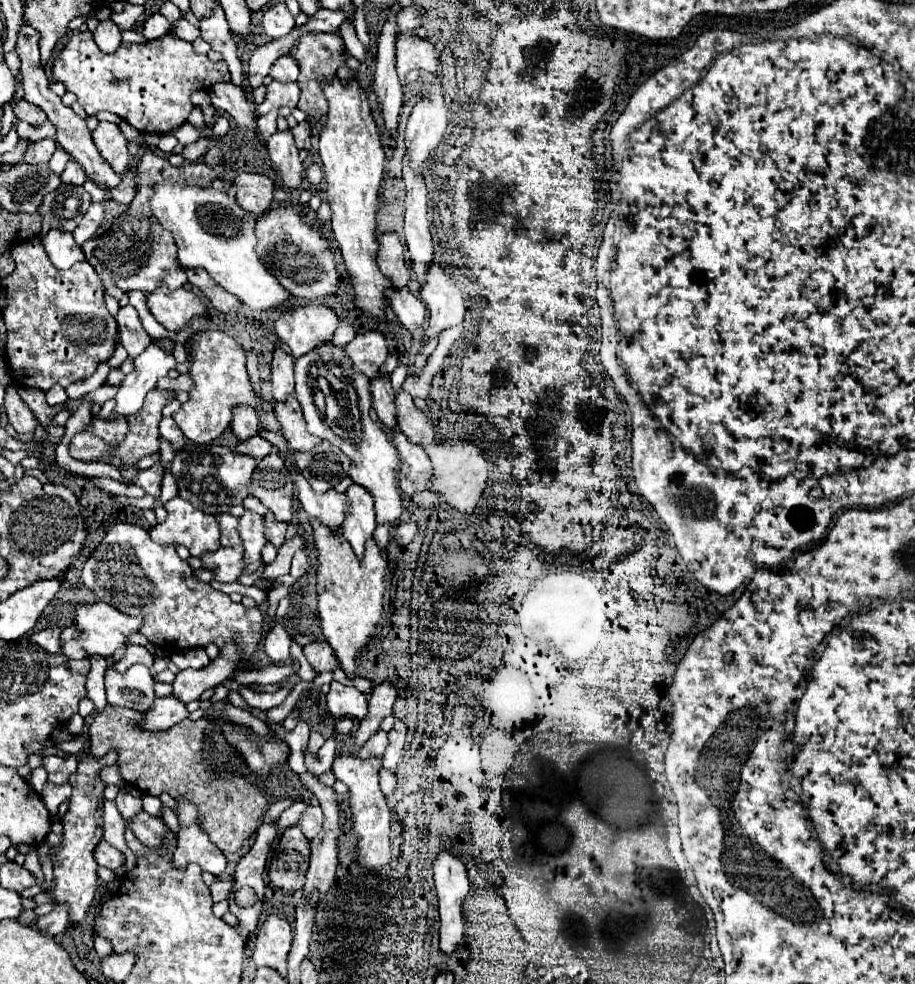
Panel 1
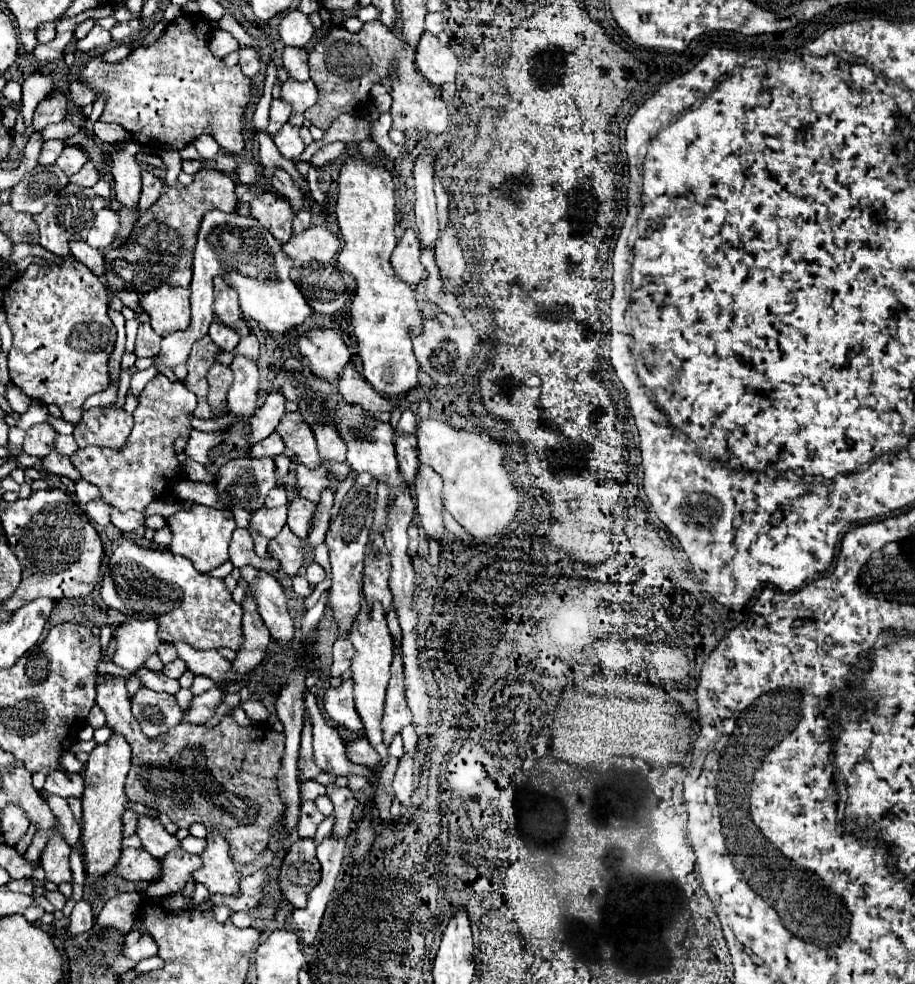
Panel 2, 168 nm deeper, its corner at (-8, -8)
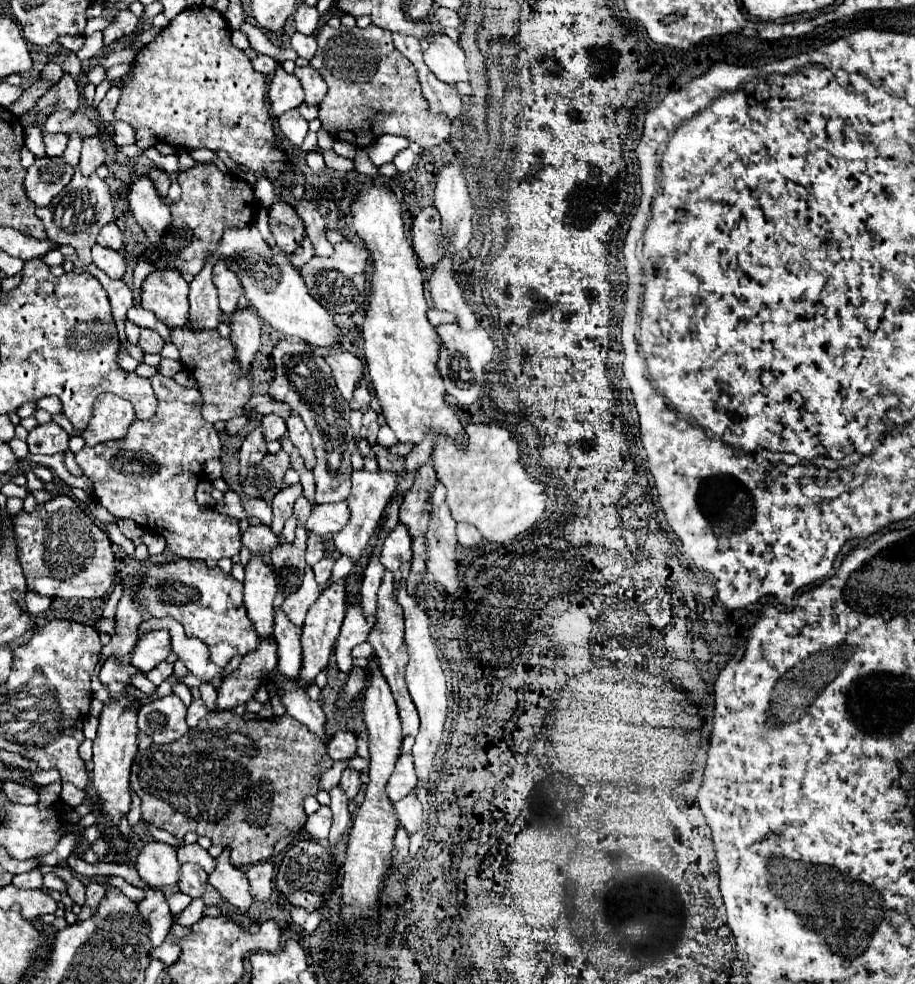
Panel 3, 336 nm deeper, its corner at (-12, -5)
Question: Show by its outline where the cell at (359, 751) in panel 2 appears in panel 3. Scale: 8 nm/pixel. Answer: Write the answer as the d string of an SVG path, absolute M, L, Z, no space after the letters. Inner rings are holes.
M336 733L330 743L328 743L328 755L334 761L340 759L352 759L358 755L358 745L356 745L356 735L354 733Z

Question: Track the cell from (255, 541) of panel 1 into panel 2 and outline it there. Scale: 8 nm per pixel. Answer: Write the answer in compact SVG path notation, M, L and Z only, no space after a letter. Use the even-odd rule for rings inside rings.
M286 506L280 508L260 508L252 514L252 522L250 522L262 536L266 538L274 538L276 532L282 530L282 526L286 524Z

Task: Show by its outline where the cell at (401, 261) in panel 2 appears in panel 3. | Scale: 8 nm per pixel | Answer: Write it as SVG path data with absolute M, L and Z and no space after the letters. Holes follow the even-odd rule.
M426 207L422 209L414 223L412 223L412 245L416 241L416 247L414 247L414 253L418 255L418 259L424 263L424 265L436 265L442 257L442 251L438 247L434 247L434 239L442 239L446 245L448 241L442 237L442 231L440 231L440 215L434 207Z

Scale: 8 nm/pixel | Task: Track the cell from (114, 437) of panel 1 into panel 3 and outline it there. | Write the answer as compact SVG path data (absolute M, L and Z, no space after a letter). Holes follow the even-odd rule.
M112 393L98 395L94 401L94 413L88 427L82 431L82 437L88 447L94 447L102 441L122 439L134 419L136 411L130 401Z

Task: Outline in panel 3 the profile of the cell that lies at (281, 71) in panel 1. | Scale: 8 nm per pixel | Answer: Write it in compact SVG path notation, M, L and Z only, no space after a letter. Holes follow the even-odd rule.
M302 33L292 35L292 49L298 53L302 59L312 59L316 53L316 37L306 37Z

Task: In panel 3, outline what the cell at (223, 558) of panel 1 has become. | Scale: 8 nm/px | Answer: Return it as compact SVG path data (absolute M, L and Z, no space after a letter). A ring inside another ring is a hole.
M282 609L274 611L274 639L278 645L278 671L284 675L290 675L292 679L298 679L298 667L300 667L300 627L294 625Z

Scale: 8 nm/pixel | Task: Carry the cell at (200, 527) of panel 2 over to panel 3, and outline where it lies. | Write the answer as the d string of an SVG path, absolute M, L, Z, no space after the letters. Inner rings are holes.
M154 375L150 383L158 399L158 413L146 421L136 419L120 441L80 449L76 463L92 481L96 501L116 519L134 519L150 533L162 535L178 557L202 559L212 569L220 559L240 553L242 547L238 519L200 507L194 499L204 463L220 457L218 433L202 419L202 397L194 387L178 385L164 375Z

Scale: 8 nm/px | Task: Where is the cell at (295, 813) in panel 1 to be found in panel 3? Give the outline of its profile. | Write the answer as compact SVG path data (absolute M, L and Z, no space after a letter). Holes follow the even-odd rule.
M320 807L316 813L312 813L304 825L306 833L316 839L316 841L324 841L328 837L332 825L332 811L330 807Z

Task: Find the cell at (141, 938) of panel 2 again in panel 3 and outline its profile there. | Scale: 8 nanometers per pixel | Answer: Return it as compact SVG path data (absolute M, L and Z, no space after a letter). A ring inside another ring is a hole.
M142 885L142 889L146 891L146 897L138 903L138 913L144 917L152 947L160 947L172 927L172 913L160 889L152 889L148 885Z

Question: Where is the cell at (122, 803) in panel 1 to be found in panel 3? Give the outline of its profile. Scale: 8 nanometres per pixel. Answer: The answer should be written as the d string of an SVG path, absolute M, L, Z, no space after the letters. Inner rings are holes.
M192 843L192 845L184 845L184 847L178 847L176 849L178 853L178 861L180 863L198 863L200 867L204 867L208 873L214 869L214 859L208 855L206 849L202 849L198 843Z

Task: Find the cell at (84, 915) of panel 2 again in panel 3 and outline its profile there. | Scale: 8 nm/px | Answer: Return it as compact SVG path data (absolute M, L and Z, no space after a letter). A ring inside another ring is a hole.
M90 883L90 885L86 887L86 905L92 909L92 913L98 911L98 905L100 905L102 897L104 897L104 887L102 887L102 885Z

